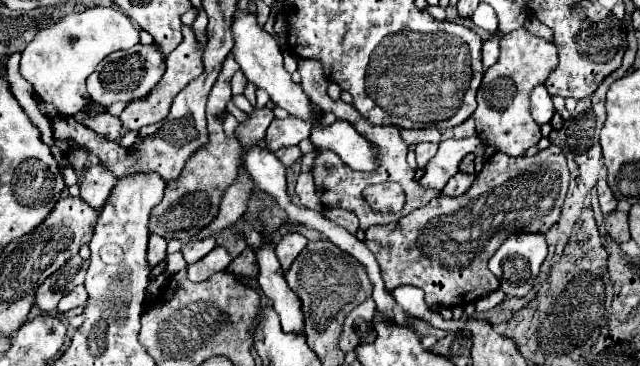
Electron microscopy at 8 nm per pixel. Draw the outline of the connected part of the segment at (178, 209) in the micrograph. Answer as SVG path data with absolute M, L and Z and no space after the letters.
M226 57L222 71L210 91L208 97L208 135L210 135L210 143L200 149L196 155L192 155L182 171L182 175L174 181L166 183L166 193L164 199L160 201L158 207L154 207L152 217L150 217L150 231L160 233L164 239L180 239L180 241L188 241L194 235L198 235L200 229L204 229L208 223L212 223L212 219L218 215L220 209L220 201L224 191L234 185L234 181L238 181L240 177L240 167L242 167L242 145L236 139L230 139L224 135L222 131L222 123L216 119L216 115L220 111L226 109L232 93L230 93L230 77L240 69L238 63L234 61L234 57Z

